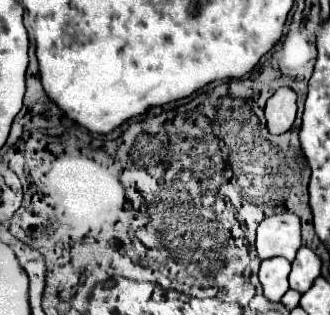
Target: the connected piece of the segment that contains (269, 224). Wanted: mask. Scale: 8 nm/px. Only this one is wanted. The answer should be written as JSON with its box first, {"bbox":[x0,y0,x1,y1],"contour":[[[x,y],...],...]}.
{"bbox":[257,211,301,259],"contour":[[[285,211],[263,219],[257,227],[257,253],[261,259],[285,257],[295,259],[301,247],[301,225],[299,217]]]}

